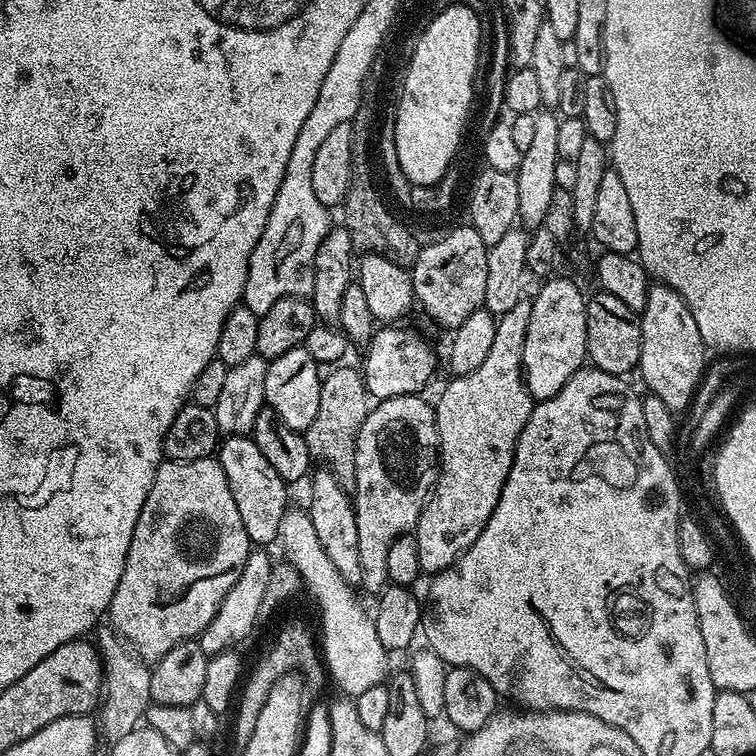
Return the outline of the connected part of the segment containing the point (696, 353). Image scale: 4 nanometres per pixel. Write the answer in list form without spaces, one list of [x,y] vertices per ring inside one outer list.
[[[658,288],[655,291],[648,289],[646,306],[643,312],[639,313],[639,317],[642,354],[638,365],[638,376],[644,379],[644,384],[648,387],[647,391],[653,396],[662,398],[663,405],[673,414],[684,414],[692,403],[696,388],[699,387],[706,369],[706,359],[704,360],[706,349],[702,334],[698,334],[698,322],[694,322],[694,314],[686,310],[686,307],[680,304],[680,300],[665,288]]]

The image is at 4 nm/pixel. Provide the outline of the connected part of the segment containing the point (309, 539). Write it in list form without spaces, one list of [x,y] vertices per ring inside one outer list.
[[[303,507],[287,509],[280,523],[278,544],[284,547],[292,568],[299,573],[303,587],[306,590],[308,587],[309,594],[320,607],[320,632],[324,635],[322,659],[331,683],[336,683],[348,698],[355,698],[372,686],[384,684],[390,656],[382,642],[378,642],[375,619],[369,609],[367,612],[356,601],[353,587],[346,583],[338,570],[334,570],[334,562],[326,558],[326,550],[322,550],[322,542],[318,542],[318,534],[314,534],[314,522],[310,522]]]

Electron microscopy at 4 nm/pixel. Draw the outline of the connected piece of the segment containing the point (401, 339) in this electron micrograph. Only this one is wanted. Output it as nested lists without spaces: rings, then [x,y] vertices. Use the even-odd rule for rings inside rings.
[[[380,326],[363,349],[362,375],[369,397],[379,402],[386,398],[414,396],[423,393],[424,387],[436,372],[436,352],[416,332],[404,326]]]

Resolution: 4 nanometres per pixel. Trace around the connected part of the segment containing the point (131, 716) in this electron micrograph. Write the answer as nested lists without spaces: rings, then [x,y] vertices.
[[[101,627],[95,633],[94,643],[104,665],[104,686],[102,699],[98,705],[98,713],[100,712],[98,732],[103,739],[105,736],[108,742],[115,742],[126,738],[126,734],[133,732],[144,719],[144,712],[152,700],[149,692],[150,668],[140,659],[132,645],[116,635],[111,627]]]

